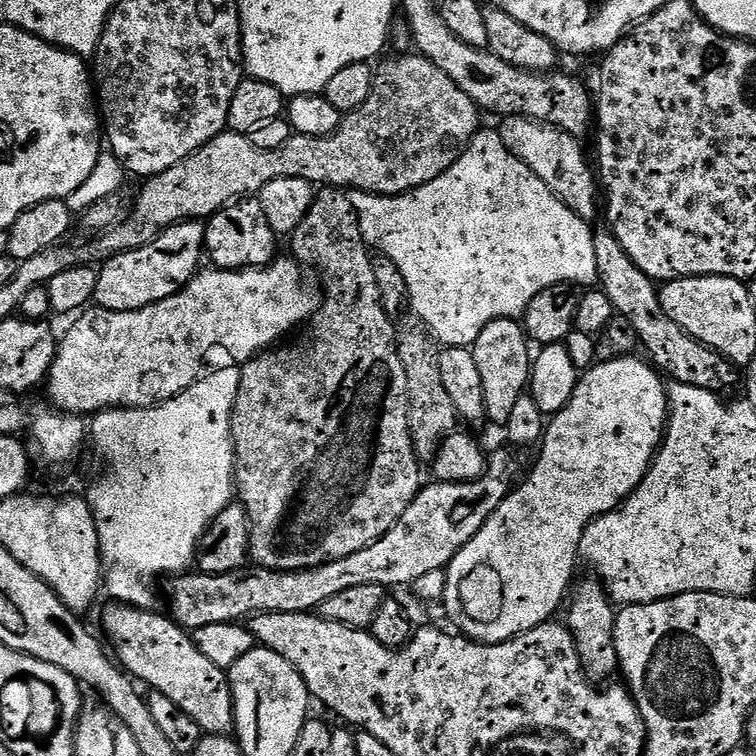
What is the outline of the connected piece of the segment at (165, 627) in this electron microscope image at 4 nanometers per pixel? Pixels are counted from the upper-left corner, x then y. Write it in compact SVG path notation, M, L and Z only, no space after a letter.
M108 602L104 608L103 635L112 639L116 647L115 659L141 685L149 684L149 689L166 694L174 706L182 706L182 710L190 714L190 718L194 718L194 722L198 722L207 735L231 733L235 706L232 704L232 687L228 684L227 671L214 666L214 662L210 662L210 658L198 650L195 639L171 615L163 615L159 616L156 610Z

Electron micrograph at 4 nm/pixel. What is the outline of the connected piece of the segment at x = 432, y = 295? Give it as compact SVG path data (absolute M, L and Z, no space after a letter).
M481 130L477 132L468 149L462 154L462 158L458 158L458 162L454 162L454 166L450 166L450 170L446 170L446 174L434 178L434 182L426 182L426 186L418 186L412 192L403 192L401 196L375 196L373 192L353 191L351 197L354 202L354 210L358 214L360 229L369 249L375 250L377 253L379 253L378 251L385 252L388 255L385 257L391 264L398 266L402 278L406 278L411 311L419 320L423 320L428 331L444 348L471 348L476 343L478 334L482 334L482 330L490 322L523 317L526 306L530 306L530 298L534 298L534 294L542 294L542 290L546 290L546 286L555 284L592 286L597 283L598 254L594 254L592 224L587 219L580 217L566 202L560 200L554 190L526 162L512 154L500 137L499 131Z

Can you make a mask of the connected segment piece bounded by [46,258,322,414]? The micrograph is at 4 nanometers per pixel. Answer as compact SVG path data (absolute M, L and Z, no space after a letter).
M277 258L268 265L267 268L241 268L237 271L223 270L201 270L187 286L178 294L174 294L165 300L154 300L145 303L143 306L136 306L133 312L115 312L112 306L92 306L87 310L81 311L79 315L71 321L72 325L68 328L68 333L63 333L56 349L56 357L52 363L52 369L48 371L46 377L46 389L52 395L52 400L57 409L61 412L70 412L73 414L95 414L106 412L109 408L154 408L172 400L178 394L182 394L190 386L194 386L200 380L203 380L209 372L217 368L227 368L233 364L243 366L248 361L254 359L260 352L266 352L277 342L283 341L287 332L292 332L296 327L307 325L319 308L322 299L321 293L304 277L305 269L301 267L295 259Z

